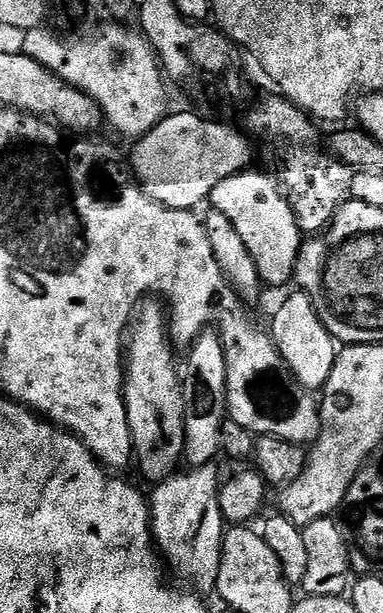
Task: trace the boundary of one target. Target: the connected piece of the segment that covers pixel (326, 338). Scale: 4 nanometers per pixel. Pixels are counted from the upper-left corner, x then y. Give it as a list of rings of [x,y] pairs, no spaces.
[[[293,290],[293,295],[281,305],[272,319],[270,334],[276,344],[276,352],[286,361],[300,386],[305,391],[319,392],[330,377],[330,369],[334,369],[334,361],[338,354],[338,344],[331,333],[322,325],[310,297],[304,291]]]

